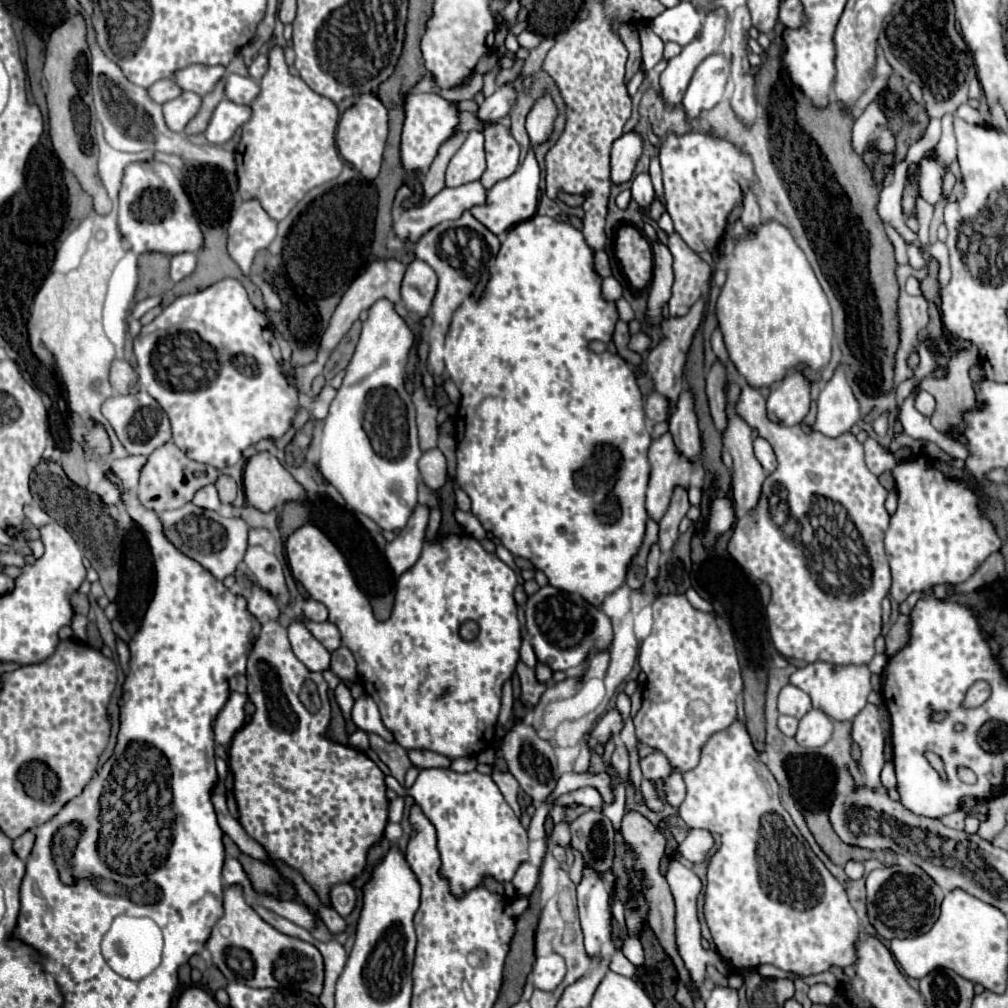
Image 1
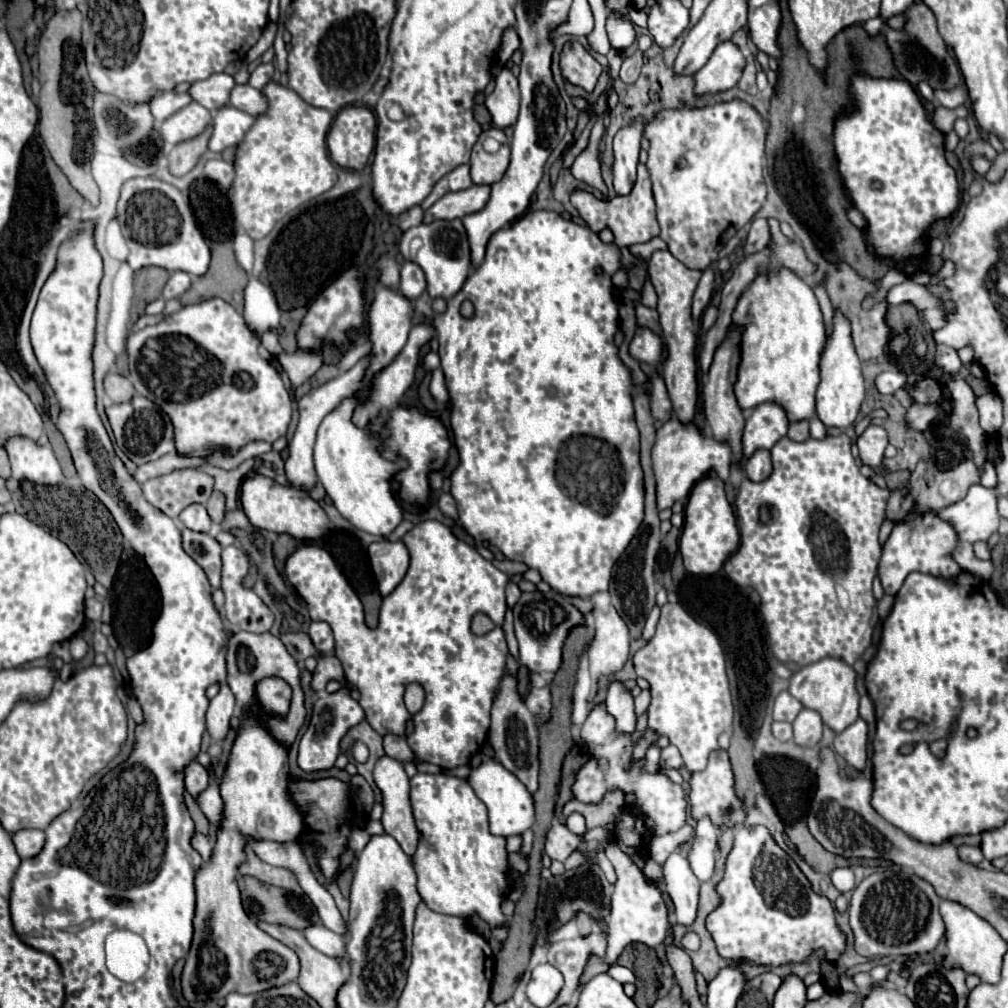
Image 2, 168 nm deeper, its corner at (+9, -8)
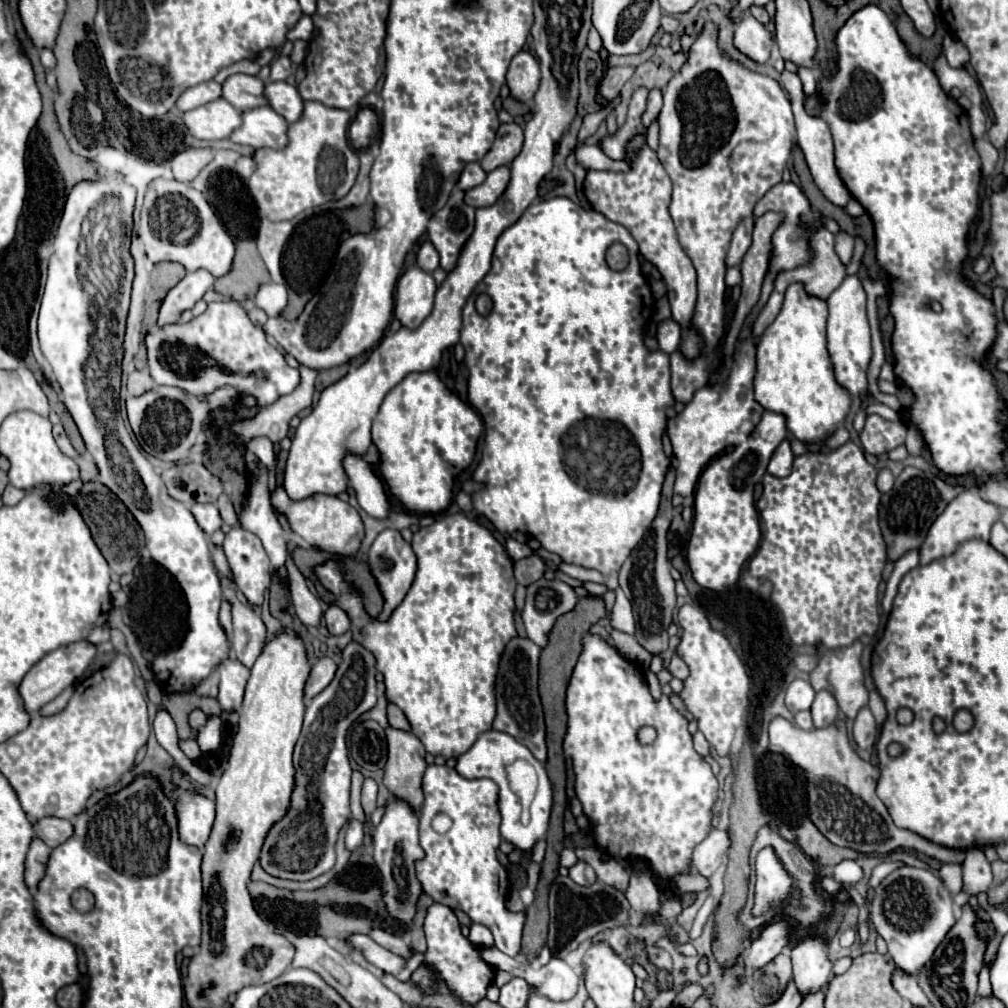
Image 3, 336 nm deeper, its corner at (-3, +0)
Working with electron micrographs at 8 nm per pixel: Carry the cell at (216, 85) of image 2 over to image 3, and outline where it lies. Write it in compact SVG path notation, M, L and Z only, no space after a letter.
M231 75L223 83L223 99L227 99L239 111L251 111L267 105L265 81L253 75Z

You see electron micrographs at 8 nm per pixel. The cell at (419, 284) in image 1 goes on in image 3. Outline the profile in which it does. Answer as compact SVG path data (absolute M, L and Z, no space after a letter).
M425 241L417 253L417 265L425 271L435 271L439 267L439 253L431 241Z

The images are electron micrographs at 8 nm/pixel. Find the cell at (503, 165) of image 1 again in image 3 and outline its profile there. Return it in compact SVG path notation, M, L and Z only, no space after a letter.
M517 123L501 125L497 131L497 139L493 141L487 155L481 159L483 171L489 173L501 165L511 165L521 147L523 147L523 129Z

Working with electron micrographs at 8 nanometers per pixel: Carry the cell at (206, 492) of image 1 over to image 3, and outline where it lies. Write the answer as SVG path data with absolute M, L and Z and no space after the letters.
M197 503L197 505L191 507L191 513L193 513L195 521L199 523L199 527L201 527L207 535L213 535L213 533L223 525L217 507L211 505L211 503L203 503L203 505Z

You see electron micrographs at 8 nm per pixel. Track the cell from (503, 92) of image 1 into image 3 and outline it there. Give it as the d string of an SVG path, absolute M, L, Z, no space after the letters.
M519 51L509 67L507 73L507 85L511 89L511 95L523 103L529 103L539 89L539 63L529 51Z

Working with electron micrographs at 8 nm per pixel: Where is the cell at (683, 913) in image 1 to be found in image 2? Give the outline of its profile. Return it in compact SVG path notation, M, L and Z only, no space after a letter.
M671 853L663 865L665 893L675 905L675 919L679 925L689 927L697 915L699 903L699 879L691 873L683 853Z

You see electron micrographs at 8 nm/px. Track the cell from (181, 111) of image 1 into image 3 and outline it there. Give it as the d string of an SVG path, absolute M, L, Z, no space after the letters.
M217 99L213 103L187 111L183 119L193 137L215 141L229 139L229 135L243 123L241 111L225 99Z

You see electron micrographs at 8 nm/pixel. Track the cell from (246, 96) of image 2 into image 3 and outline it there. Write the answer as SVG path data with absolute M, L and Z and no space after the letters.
M273 81L273 83L267 83L265 97L267 97L269 105L279 115L283 115L289 123L295 123L295 121L301 119L303 107L305 107L305 99L299 95L297 87L289 85L285 81Z

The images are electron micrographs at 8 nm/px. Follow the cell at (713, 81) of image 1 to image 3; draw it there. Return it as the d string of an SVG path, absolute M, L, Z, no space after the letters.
M745 15L735 31L735 45L757 63L767 63L773 47L773 35L753 15Z

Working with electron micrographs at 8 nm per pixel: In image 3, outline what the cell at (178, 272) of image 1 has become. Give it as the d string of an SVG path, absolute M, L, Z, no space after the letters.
M205 269L187 273L163 299L157 325L165 327L171 323L179 323L181 313L187 309L193 309L195 303L201 301L203 295L213 287L213 283L215 283L215 277Z

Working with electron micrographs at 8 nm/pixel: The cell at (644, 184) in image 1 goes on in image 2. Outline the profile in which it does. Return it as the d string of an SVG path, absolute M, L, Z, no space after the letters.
M635 119L633 125L619 129L613 139L613 151L615 151L613 185L617 195L629 195L633 189L633 183L637 179L641 137L643 137L643 123L641 119Z

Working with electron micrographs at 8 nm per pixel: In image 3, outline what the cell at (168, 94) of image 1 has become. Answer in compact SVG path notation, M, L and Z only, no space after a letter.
M205 81L205 83L199 83L197 87L191 87L187 91L183 91L181 99L177 101L177 107L181 111L191 111L191 109L197 109L201 105L207 105L215 99L219 99L223 95L223 89L219 83L215 81Z

